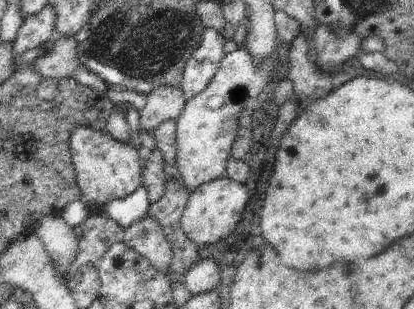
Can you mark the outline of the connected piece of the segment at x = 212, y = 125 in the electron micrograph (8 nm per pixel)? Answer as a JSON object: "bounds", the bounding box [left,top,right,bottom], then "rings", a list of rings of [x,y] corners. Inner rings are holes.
{"bounds":[176,45,281,195],"rings":[[[241,45],[237,50],[224,55],[221,60],[217,73],[208,83],[203,92],[198,93],[191,101],[186,102],[183,111],[176,119],[176,146],[177,161],[180,174],[184,184],[190,191],[190,195],[201,184],[213,181],[224,175],[227,162],[230,159],[230,153],[233,142],[237,139],[237,131],[239,131],[239,119],[241,119],[241,111],[243,109],[255,106],[262,100],[263,87],[271,82],[281,82],[277,76],[279,75],[279,56],[277,51],[273,49],[273,53],[269,54],[258,66],[254,62],[254,57],[249,50]]]}

